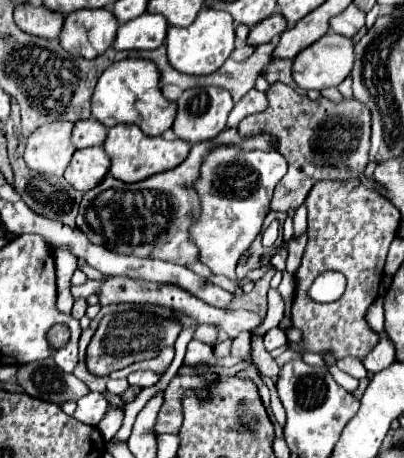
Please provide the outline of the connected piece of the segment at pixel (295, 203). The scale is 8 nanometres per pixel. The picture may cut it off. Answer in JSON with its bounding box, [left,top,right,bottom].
[238,81,370,211]

